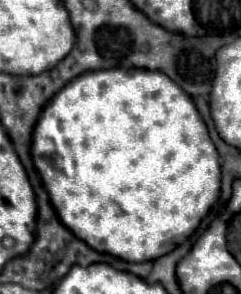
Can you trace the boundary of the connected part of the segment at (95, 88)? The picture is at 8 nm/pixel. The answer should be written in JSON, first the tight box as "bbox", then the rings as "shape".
{"bbox":[32,68,220,262],"shape":[[[110,68],[110,70],[84,72],[84,74],[76,76],[44,106],[40,120],[34,128],[32,160],[50,194],[50,202],[52,202],[54,210],[58,212],[60,220],[64,222],[64,226],[68,226],[90,248],[118,256],[126,262],[148,262],[148,260],[156,260],[156,258],[172,252],[178,244],[182,244],[198,228],[202,218],[208,214],[208,210],[220,196],[220,162],[218,162],[216,146],[212,144],[212,140],[208,136],[208,128],[206,128],[204,120],[200,118],[192,98],[174,80],[170,80],[166,74],[162,74],[158,70]]]}

